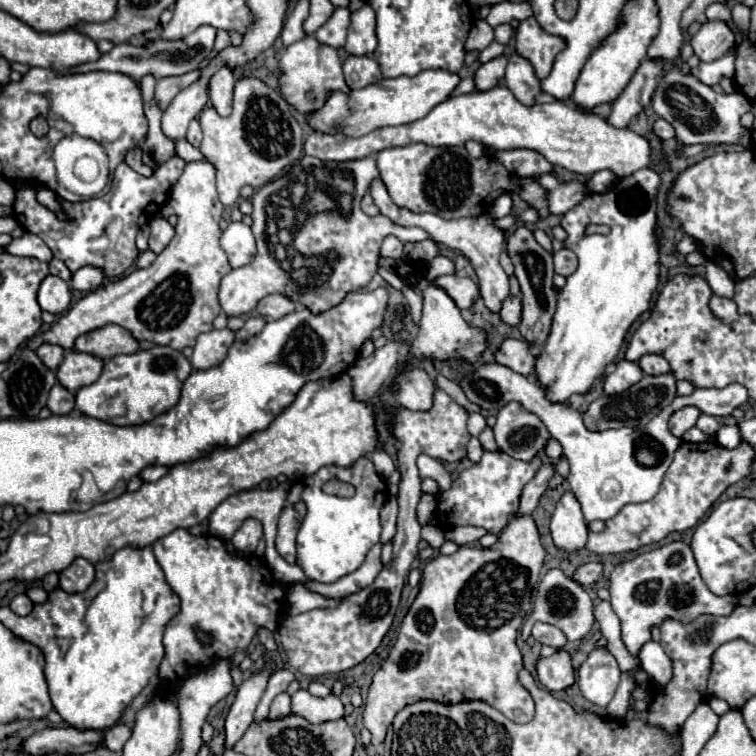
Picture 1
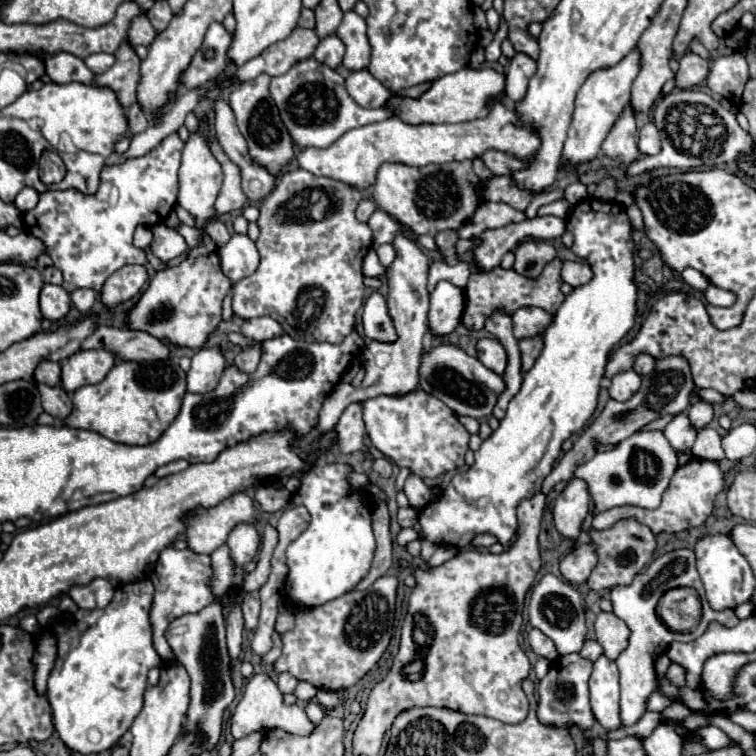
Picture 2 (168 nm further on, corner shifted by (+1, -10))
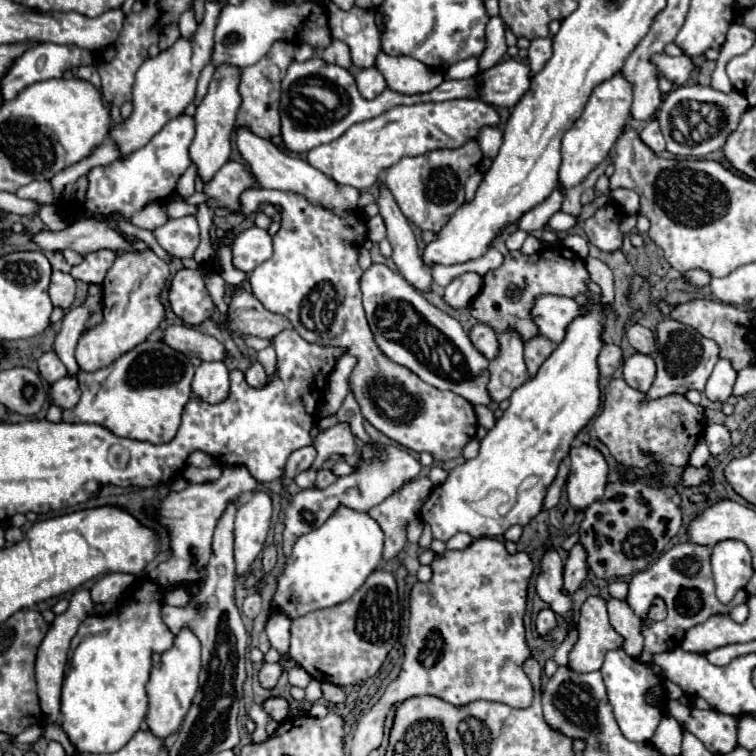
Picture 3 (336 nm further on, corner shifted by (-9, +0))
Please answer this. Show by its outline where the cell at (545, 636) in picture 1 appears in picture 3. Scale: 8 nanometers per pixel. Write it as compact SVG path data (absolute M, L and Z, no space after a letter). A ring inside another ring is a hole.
M540 610L540 614L536 616L536 628L542 636L550 634L556 628L556 620L554 620L552 610Z

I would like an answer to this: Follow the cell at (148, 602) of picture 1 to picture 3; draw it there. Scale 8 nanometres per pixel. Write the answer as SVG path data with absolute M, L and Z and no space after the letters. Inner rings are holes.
M150 580L150 582L142 582L142 584L138 586L138 592L140 592L140 594L138 594L138 598L136 598L136 594L132 594L130 602L128 602L126 606L122 606L122 610L124 610L122 614L120 614L120 608L118 608L118 610L116 610L114 614L108 614L108 616L94 616L94 614L92 614L92 616L88 616L88 618L86 618L86 620L84 620L84 622L80 624L80 628L78 628L78 634L76 634L76 638L72 640L72 646L76 646L76 644L80 644L80 646L78 646L78 648L74 650L74 656L72 656L72 660L70 660L70 670L68 670L68 672L65 674L66 678L64 678L61 690L60 711L62 713L62 730L64 730L64 732L66 732L66 736L70 738L72 746L76 748L76 752L86 752L86 754L112 754L112 752L118 752L118 750L120 750L120 748L122 748L122 746L124 746L124 744L126 744L126 742L128 742L128 740L130 740L130 738L132 738L132 736L134 736L134 734L138 732L138 728L140 728L140 724L142 724L142 720L144 720L144 716L146 716L146 710L148 710L148 696L146 696L146 682L148 682L148 676L150 676L150 668L152 668L152 652L160 652L160 654L162 654L164 650L168 650L168 648L172 646L172 642L174 642L174 634L172 634L172 632L168 630L168 626L166 626L166 624L162 622L162 616L160 616L160 608L162 608L162 590L160 590L160 586L158 586L156 582L152 582L152 580ZM116 616L120 616L120 620L122 620L122 622L120 622L118 626L114 626L114 628L110 628L110 630L106 630L106 632L104 632L104 628L108 628L108 624L112 624L112 620L116 620Z

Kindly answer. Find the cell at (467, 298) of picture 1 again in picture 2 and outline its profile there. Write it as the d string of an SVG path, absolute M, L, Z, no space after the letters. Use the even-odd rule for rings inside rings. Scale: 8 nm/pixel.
M554 258L552 262L546 264L542 276L537 279L526 278L518 274L514 269L504 270L501 266L497 266L492 272L474 272L464 288L466 294L466 308L462 314L462 324L470 330L482 330L484 328L484 320L496 310L496 308L504 308L508 314L512 314L518 308L524 306L536 306L546 310L548 314L554 314L560 304L564 302L564 294L560 292L560 268L562 262L558 258Z

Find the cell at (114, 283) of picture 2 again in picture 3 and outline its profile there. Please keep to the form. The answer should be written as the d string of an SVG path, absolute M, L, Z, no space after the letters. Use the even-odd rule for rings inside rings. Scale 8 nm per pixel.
M150 248L142 252L124 252L114 260L100 286L104 320L98 326L86 328L78 338L76 360L80 364L80 370L94 372L112 364L118 356L144 342L162 324L166 310L160 302L160 294L166 288L168 276L168 264L160 260Z

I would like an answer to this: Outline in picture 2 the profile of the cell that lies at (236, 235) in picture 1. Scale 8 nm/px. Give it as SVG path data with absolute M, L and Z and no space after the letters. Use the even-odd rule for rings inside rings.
M232 234L232 238L218 248L218 256L222 272L232 282L254 274L258 268L258 250L246 234Z

